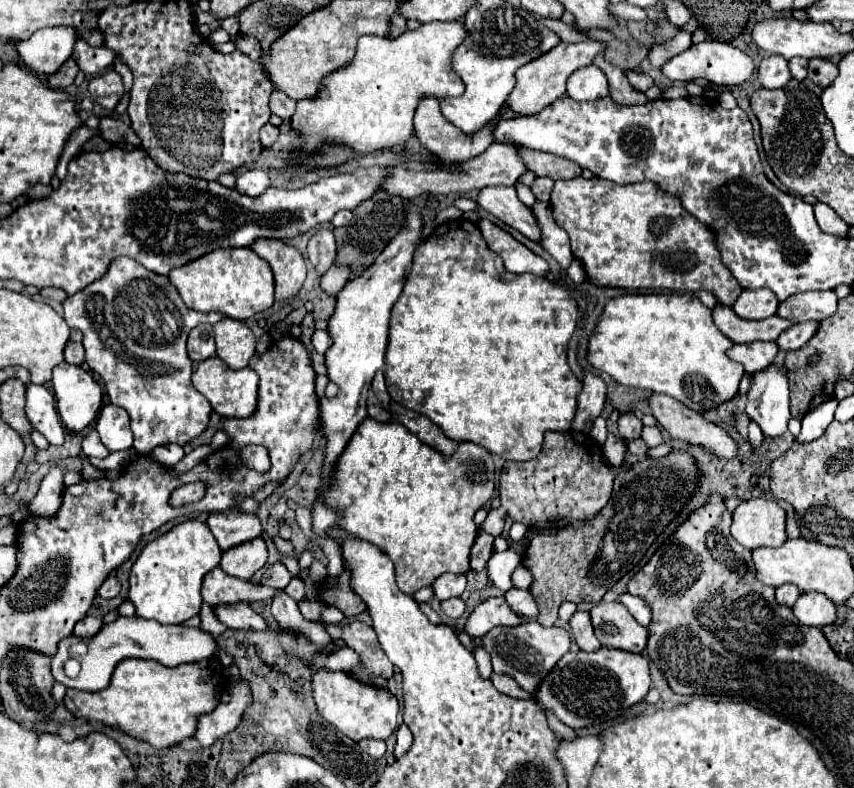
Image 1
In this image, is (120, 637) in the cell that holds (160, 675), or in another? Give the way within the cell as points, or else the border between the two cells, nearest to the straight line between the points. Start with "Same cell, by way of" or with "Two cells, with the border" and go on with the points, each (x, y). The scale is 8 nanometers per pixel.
Two cells, with the border (99, 692), (99, 690), (104, 690), (109, 686), (112, 673), (115, 671), (117, 664), (127, 658), (151, 659), (168, 667), (188, 663), (201, 663)

